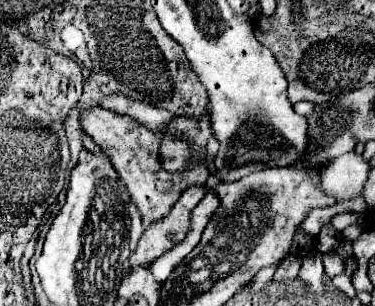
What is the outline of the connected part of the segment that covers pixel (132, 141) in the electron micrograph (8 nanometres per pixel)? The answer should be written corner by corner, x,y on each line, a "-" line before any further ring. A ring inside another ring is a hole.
94,106
88,108
80,114
80,122
82,128
94,138
94,142
98,146
102,146
110,158
114,168
118,170
118,174
122,176
128,194
140,214
140,218
148,224
162,220
164,216
168,216
170,208
174,206
174,202
180,198
180,194
192,186
192,184
202,184
208,180
208,172
204,172
204,166
198,166
198,170
194,172
182,172
182,174
170,174
166,170
162,170
160,162
154,162
158,158
158,148
160,148
160,136
146,130
146,126
138,124
136,120
132,120
130,116
122,116
116,112
110,112
102,106

